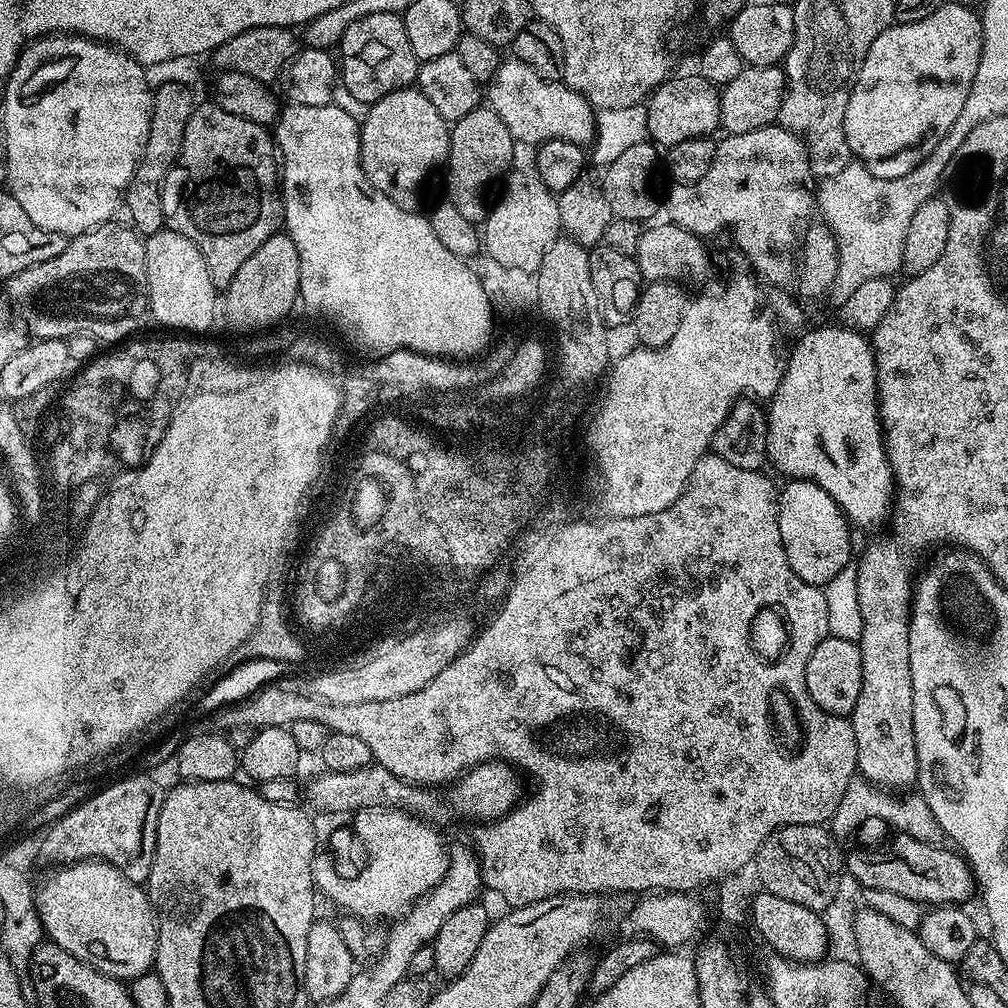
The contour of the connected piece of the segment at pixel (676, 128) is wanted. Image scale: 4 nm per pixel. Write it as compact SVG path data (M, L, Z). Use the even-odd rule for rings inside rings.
M699 74L675 76L658 85L646 101L648 135L664 150L690 138L711 137L712 131L720 128L720 92L717 85L704 80Z

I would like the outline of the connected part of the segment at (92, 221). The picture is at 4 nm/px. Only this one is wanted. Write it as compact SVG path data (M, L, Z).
M53 34L51 36L41 36L39 40L33 40L25 47L16 65L6 77L8 85L4 88L4 136L2 143L6 146L6 158L3 163L8 167L7 191L26 210L30 222L42 230L54 230L61 232L66 237L77 236L91 228L97 228L100 224L107 224L112 219L114 208L118 206L126 189L131 185L137 175L136 163L140 156L145 155L144 147L148 141L148 131L150 130L150 118L152 117L152 93L153 89L148 88L148 80L144 77L145 65L140 64L136 59L126 52L121 52L119 48L89 40L87 36L73 36L71 34Z

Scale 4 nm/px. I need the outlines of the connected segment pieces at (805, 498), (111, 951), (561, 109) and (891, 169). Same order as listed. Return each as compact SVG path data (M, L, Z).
M789 479L787 483L785 488L779 489L776 509L778 530L782 534L782 546L786 550L790 570L794 570L802 582L826 585L843 568L849 567L853 532L850 521L838 502L834 502L834 498L830 498L830 494L814 481Z
M81 860L52 870L35 889L44 935L76 960L115 980L131 982L153 971L156 963L156 914L141 885L130 882L112 864Z
M515 58L505 59L494 74L494 78L487 81L486 104L487 107L493 108L498 118L502 118L502 122L506 122L506 130L510 130L513 141L517 145L539 146L547 140L561 140L588 146L596 138L596 112L590 101L582 98L582 94L570 90L568 85L559 79L539 76L533 68L526 66L526 62Z
M945 2L942 6L938 6L938 10L934 10L934 14L930 14L930 18L922 18L922 22L910 22L909 24L893 23L884 28L882 34L878 34L878 38L874 38L866 58L856 71L856 78L850 85L850 91L847 93L844 105L844 137L850 146L853 157L865 168L868 168L872 176L889 180L910 174L910 170L917 168L931 154L934 146L938 146L938 142L946 134L946 130L950 130L950 126L954 126L954 118L958 118L958 114L962 114L962 102L966 102L966 94L970 94L974 74L978 74L978 62L984 41L984 31L980 25L981 19L982 16L979 11L971 12L964 4Z

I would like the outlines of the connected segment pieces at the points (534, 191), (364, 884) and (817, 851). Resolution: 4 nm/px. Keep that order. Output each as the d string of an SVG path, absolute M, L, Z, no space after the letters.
M534 174L511 176L509 175L506 180L508 189L505 190L504 197L501 200L499 197L491 205L488 219L482 225L482 248L494 262L500 263L503 267L508 267L512 272L535 274L542 266L542 258L546 258L546 250L550 250L552 243L561 239L562 236L558 199Z
M367 808L351 820L352 832L332 840L328 876L317 875L314 880L317 889L345 908L349 917L361 922L399 918L442 882L450 848L429 821L398 808Z
M791 824L779 828L762 842L756 852L754 869L760 875L763 891L778 894L789 902L798 902L810 910L823 913L840 892L840 872L845 871L846 860L840 856L837 837L823 824Z

